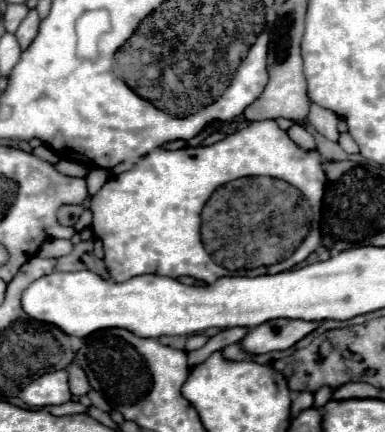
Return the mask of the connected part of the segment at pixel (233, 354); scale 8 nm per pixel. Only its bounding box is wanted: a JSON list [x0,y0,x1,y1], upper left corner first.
[222,344,252,362]

